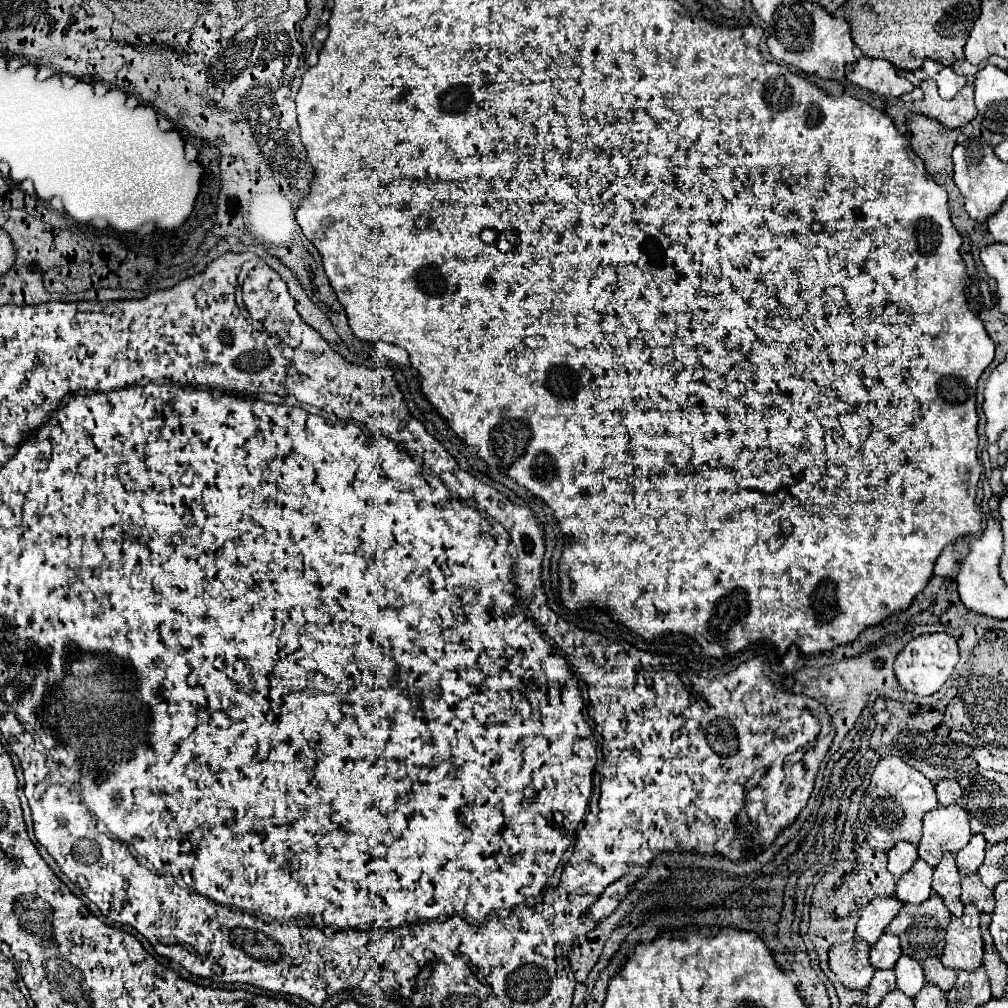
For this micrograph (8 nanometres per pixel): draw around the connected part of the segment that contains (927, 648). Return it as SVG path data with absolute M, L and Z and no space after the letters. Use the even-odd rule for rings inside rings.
M945 632L921 634L911 642L907 642L905 650L899 652L899 658L895 660L895 674L905 690L917 696L931 696L945 684L957 662L959 662L959 646L953 636Z

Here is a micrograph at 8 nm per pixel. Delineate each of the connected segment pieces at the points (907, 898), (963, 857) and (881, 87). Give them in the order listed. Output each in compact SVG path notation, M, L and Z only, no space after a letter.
M917 858L915 864L899 878L895 896L901 902L911 902L911 904L925 902L931 896L931 876L933 868L925 860Z
M973 834L969 844L955 854L961 876L975 874L979 870L979 866L983 864L983 858L985 858L985 840L983 840L983 836Z
M869 56L857 58L855 64L849 64L845 68L845 78L875 94L901 96L913 90L913 84L899 78L897 68L881 58L869 58Z

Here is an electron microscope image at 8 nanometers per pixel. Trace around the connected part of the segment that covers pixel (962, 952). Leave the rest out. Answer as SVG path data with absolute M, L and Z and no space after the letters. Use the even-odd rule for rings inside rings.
M965 904L961 918L951 918L945 934L945 950L941 962L955 970L975 970L981 966L983 940L979 932L979 910Z

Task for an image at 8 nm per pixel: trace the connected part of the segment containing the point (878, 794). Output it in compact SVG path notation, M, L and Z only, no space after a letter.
M899 756L883 758L871 776L871 782L861 798L859 824L867 836L867 844L875 850L891 850L895 842L907 840L919 844L921 840L921 818L925 812L937 806L933 782L927 780L919 770L903 762Z

